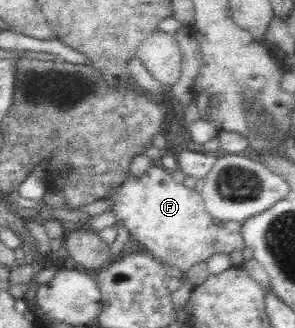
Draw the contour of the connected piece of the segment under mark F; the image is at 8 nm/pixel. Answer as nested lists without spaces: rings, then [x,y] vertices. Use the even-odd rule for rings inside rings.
[[[158,162],[139,177],[129,172],[126,179],[120,183],[120,187],[112,189],[104,199],[110,200],[107,212],[111,212],[115,218],[114,228],[121,225],[126,228],[130,236],[125,251],[128,251],[128,247],[138,249],[176,267],[182,273],[196,264],[206,262],[216,253],[230,254],[234,250],[242,250],[246,247],[240,234],[239,222],[222,221],[212,217],[204,209],[204,199],[196,190],[176,183],[172,178],[172,172],[162,168]]]

